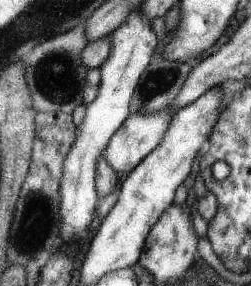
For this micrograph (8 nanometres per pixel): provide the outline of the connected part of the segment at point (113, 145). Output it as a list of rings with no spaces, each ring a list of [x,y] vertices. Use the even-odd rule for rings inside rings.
[[[169,107],[159,112],[130,114],[106,144],[103,159],[120,178],[125,176],[158,145],[173,114]]]

